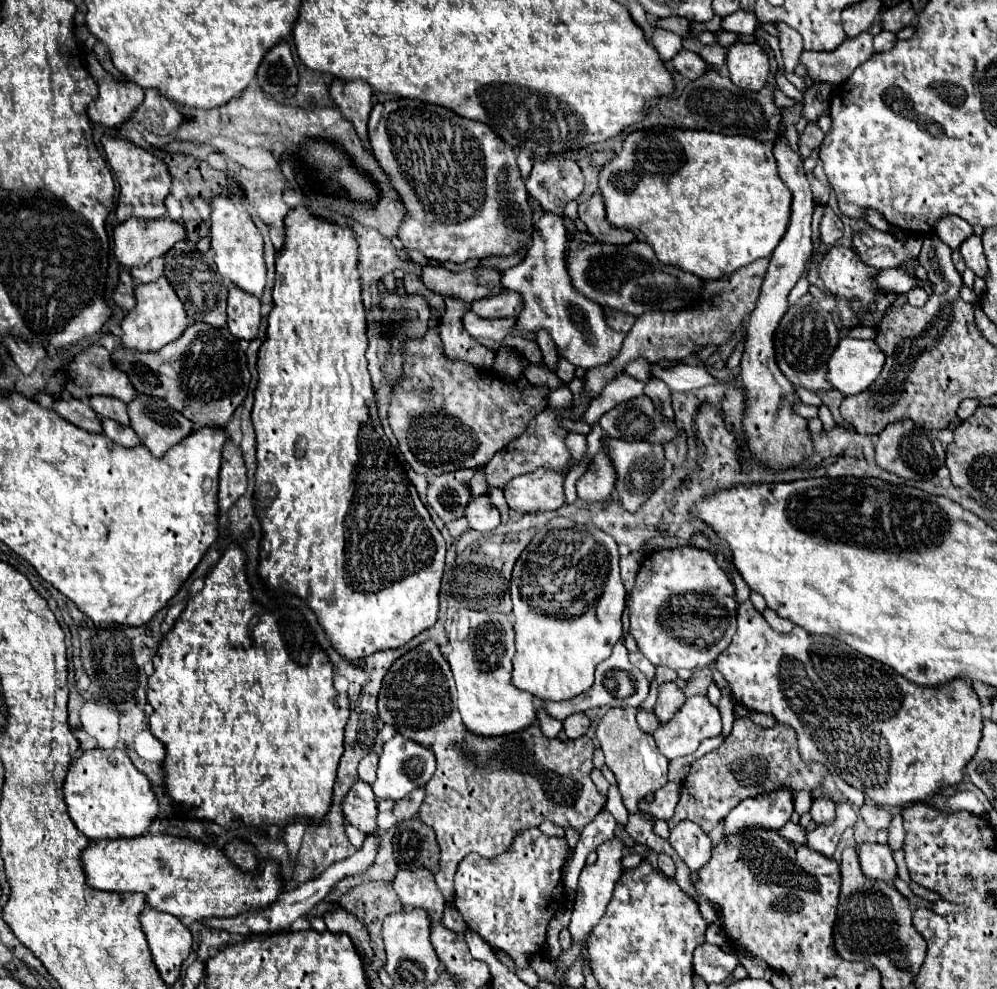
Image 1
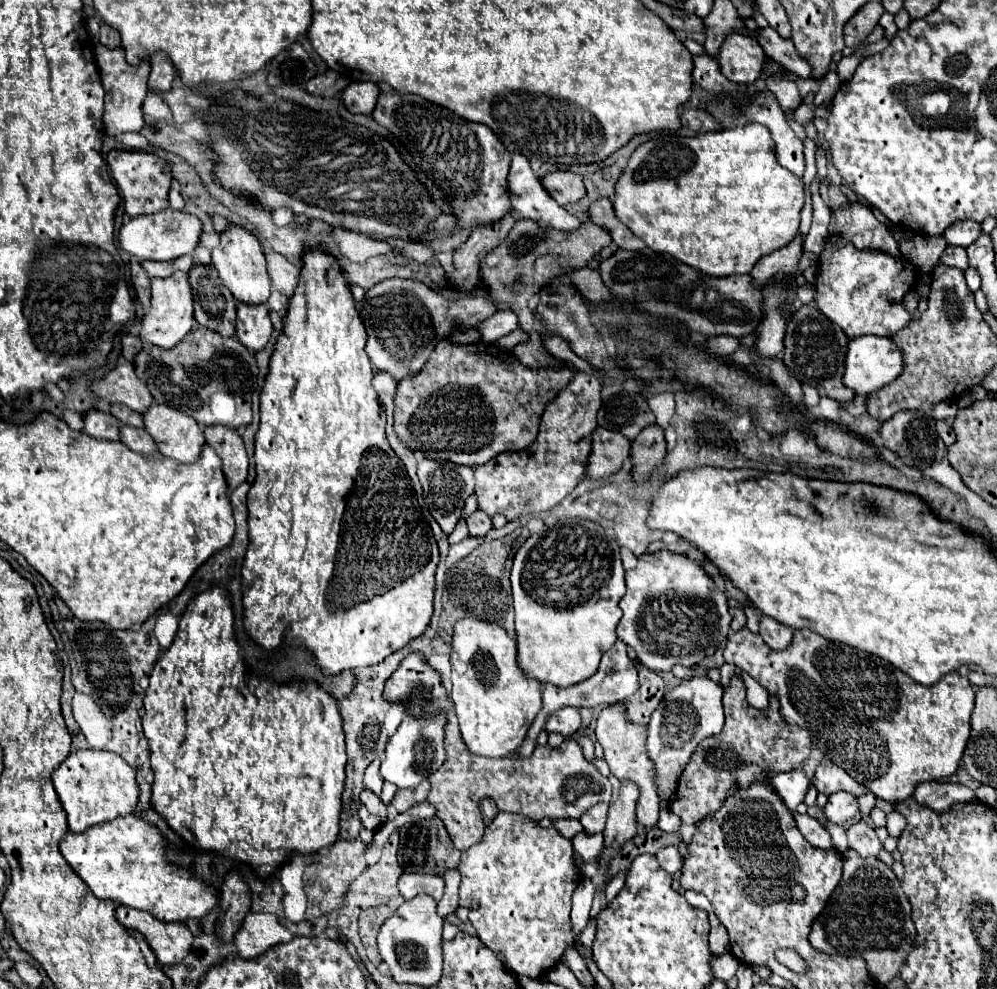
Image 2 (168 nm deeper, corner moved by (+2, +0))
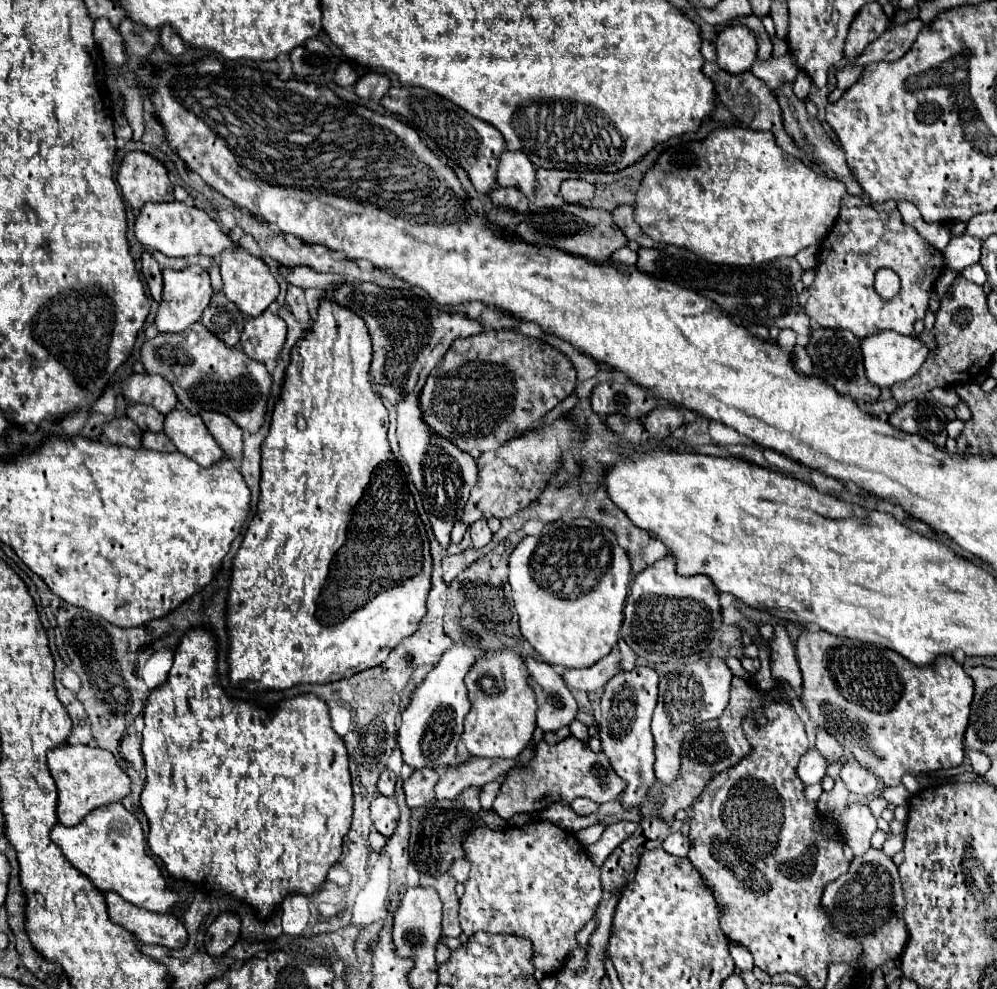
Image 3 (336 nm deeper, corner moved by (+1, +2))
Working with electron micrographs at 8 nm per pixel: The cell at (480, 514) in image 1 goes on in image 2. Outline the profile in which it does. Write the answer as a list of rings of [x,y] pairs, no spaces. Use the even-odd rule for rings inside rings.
[[[480,509],[474,511],[470,517],[466,517],[470,535],[486,535],[492,529],[492,517],[488,513],[482,513]]]

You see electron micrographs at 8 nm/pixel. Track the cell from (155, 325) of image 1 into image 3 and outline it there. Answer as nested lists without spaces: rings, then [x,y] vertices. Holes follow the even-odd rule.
[[[191,265],[181,271],[163,269],[163,281],[165,281],[163,301],[161,301],[157,317],[155,317],[155,327],[159,329],[159,333],[181,333],[185,327],[189,327],[191,323],[201,319],[203,309],[211,301],[213,287],[211,287],[209,273],[205,269],[201,269],[199,265]]]

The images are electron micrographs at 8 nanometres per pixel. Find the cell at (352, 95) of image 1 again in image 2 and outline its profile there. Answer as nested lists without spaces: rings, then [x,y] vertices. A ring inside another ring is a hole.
[[[352,81],[342,91],[342,103],[344,107],[354,115],[370,115],[376,107],[376,99],[380,95],[380,89],[372,81]]]

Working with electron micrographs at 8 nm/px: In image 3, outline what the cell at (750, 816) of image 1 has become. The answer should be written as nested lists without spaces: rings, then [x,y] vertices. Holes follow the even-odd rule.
[[[811,749],[807,751],[797,767],[797,775],[801,777],[801,781],[805,785],[813,785],[813,783],[821,783],[821,779],[827,773],[827,759],[823,759],[823,755],[819,755],[819,751]]]

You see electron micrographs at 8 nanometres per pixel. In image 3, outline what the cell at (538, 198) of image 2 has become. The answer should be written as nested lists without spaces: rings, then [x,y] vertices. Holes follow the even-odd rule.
[[[503,151],[497,167],[501,187],[517,187],[527,197],[535,193],[535,169],[523,151]]]

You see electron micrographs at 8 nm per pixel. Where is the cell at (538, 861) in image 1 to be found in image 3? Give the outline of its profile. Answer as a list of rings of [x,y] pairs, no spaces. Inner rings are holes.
[[[531,821],[521,827],[513,825],[503,831],[479,827],[465,841],[465,859],[471,863],[471,875],[465,881],[465,893],[461,897],[459,919],[463,933],[471,937],[477,931],[485,933],[511,933],[529,937],[533,943],[535,969],[543,973],[557,973],[569,953],[577,949],[577,931],[593,919],[597,903],[601,901],[601,869],[593,865],[585,847],[573,833],[563,831],[547,821]]]

